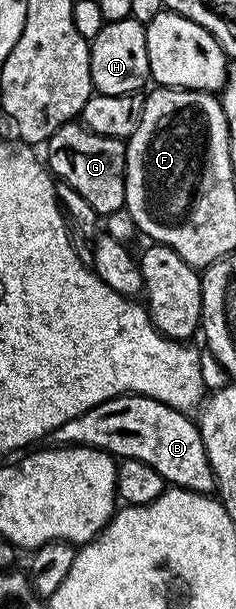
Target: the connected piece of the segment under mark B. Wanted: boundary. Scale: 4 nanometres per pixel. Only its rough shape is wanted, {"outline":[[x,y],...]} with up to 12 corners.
{"outline":[[140,393],[117,395],[48,436],[152,465],[210,493],[197,422]]}

